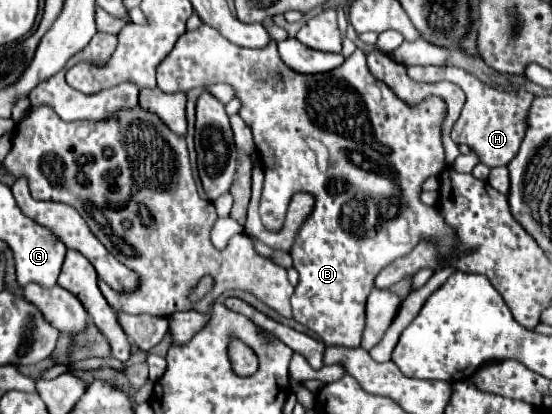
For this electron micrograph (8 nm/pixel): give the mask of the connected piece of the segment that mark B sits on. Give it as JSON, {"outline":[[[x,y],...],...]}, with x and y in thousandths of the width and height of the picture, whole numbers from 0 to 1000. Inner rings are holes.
{"outline":[[[362,60],[351,75],[337,75],[315,109],[315,118],[297,138],[297,147],[286,157],[283,167],[283,186],[286,186],[286,210],[301,225],[315,225],[315,220],[344,220],[351,210],[370,210],[370,205],[384,205],[384,200],[413,200],[428,215],[428,234],[438,244],[438,263],[435,263],[435,283],[457,307],[460,321],[460,345],[464,345],[464,365],[471,374],[471,389],[478,394],[478,461],[475,461],[475,481],[471,481],[471,524],[475,539],[486,558],[507,558],[514,543],[514,524],[518,524],[518,505],[525,490],[525,476],[540,461],[558,461],[569,471],[572,495],[565,519],[551,534],[547,553],[540,558],[540,572],[533,582],[533,597],[525,606],[529,626],[533,626],[533,645],[543,659],[543,684],[529,713],[529,751],[533,751],[533,771],[540,780],[547,780],[551,790],[565,795],[587,829],[609,829],[609,833],[623,833],[623,838],[649,838],[656,824],[656,800],[663,785],[663,722],[670,713],[670,703],[678,698],[678,669],[688,659],[688,650],[696,650],[707,630],[714,630],[717,621],[736,616],[739,606],[746,606],[750,592],[757,592],[761,582],[783,582],[797,630],[815,630],[819,611],[830,597],[830,563],[822,548],[815,548],[804,524],[797,500],[775,500],[761,486],[761,466],[764,466],[764,442],[779,428],[779,423],[793,423],[808,408],[808,384],[804,384],[804,355],[801,355],[801,297],[808,287],[808,249],[797,234],[772,234],[764,249],[757,254],[739,254],[736,244],[721,239],[717,225],[696,205],[692,196],[685,196],[663,157],[663,128],[656,118],[645,118],[612,167],[598,171],[598,176],[576,176],[576,181],[543,181],[533,176],[529,167],[522,167],[511,143],[504,138],[504,118],[500,118],[500,99],[493,99],[482,118],[438,118],[424,104],[417,104],[409,89],[402,89],[388,65],[380,60]],[[721,553],[728,553],[736,568],[728,568],[728,582],[721,572]]]}

